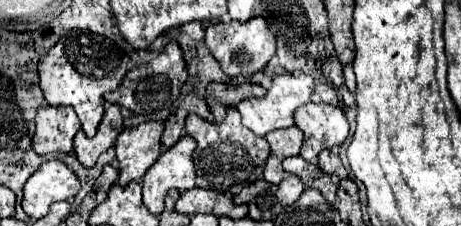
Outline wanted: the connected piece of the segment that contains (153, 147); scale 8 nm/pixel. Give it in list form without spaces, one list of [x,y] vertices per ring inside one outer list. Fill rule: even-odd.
[[[146,121],[136,127],[124,129],[116,143],[116,159],[120,161],[120,179],[118,185],[126,187],[130,181],[138,181],[144,177],[148,167],[160,157],[160,137],[162,125],[156,121]]]

